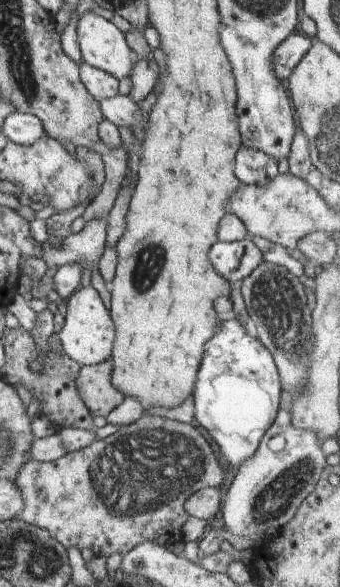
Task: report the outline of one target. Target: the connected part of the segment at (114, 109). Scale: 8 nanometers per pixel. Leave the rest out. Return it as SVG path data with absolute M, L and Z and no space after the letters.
M118 94L108 99L101 99L100 109L104 119L111 121L117 127L137 129L137 133L143 139L149 116L141 115L138 103L135 103L129 94Z

